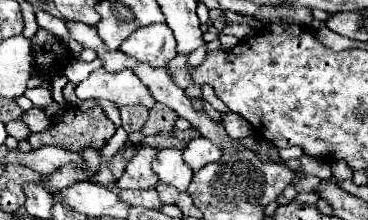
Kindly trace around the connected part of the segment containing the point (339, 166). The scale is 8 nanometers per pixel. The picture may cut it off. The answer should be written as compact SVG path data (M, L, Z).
M331 160L330 168L332 168L332 176L338 180L352 180L352 168L344 162L344 160Z

